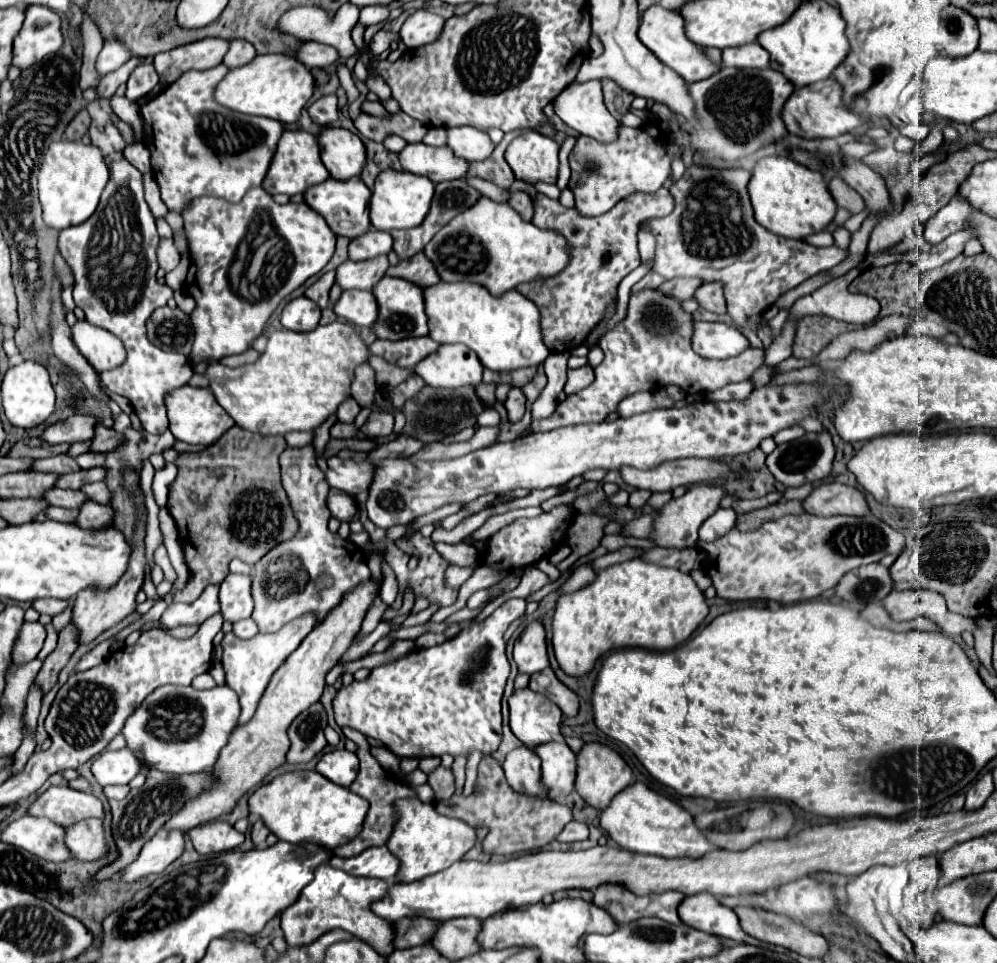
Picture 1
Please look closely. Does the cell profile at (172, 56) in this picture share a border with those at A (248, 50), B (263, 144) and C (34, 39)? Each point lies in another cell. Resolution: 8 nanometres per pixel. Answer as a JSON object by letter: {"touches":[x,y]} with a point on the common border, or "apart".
{"A":{"touches":[225,52]},"B":{"touches":[195,69]},"C":"apart"}

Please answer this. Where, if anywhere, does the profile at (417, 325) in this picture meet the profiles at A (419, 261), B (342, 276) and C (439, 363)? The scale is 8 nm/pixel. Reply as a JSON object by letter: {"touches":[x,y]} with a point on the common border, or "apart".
{"A":{"touches":[405,279]},"B":{"touches":[379,282]},"C":"apart"}

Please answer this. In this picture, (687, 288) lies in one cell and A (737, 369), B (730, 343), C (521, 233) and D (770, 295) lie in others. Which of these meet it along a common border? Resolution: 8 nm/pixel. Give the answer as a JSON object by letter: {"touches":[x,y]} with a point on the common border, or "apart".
{"A":{"touches":[670,294]},"B":"apart","C":"apart","D":{"touches":[688,276]}}

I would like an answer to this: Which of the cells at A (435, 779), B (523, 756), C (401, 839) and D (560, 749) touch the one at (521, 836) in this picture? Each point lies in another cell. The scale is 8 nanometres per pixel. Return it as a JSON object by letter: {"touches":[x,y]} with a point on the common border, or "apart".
{"A":{"touches":[444,799]},"B":{"touches":[514,788]},"C":{"touches":[453,817]},"D":{"touches":[555,800]}}

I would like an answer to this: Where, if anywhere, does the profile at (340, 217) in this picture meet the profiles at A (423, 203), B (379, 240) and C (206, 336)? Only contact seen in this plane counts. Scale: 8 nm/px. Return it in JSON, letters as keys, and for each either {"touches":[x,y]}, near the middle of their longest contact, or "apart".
{"A":{"touches":[369,208]},"B":{"touches":[363,234]},"C":{"touches":[322,216]}}

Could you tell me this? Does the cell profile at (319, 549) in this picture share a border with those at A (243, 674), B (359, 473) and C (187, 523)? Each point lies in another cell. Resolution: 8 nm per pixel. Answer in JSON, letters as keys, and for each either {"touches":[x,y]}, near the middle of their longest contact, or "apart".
{"A":{"touches":[290,622]},"B":{"touches":[326,481]},"C":{"touches":[291,507]}}

